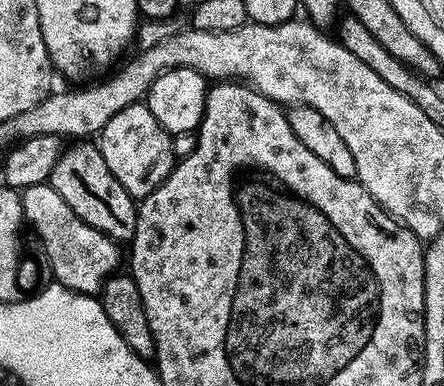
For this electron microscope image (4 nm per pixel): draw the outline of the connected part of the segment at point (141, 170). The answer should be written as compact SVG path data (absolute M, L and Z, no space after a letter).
M139 102L120 110L98 135L98 145L106 166L134 200L149 195L166 176L178 159L172 150L172 135L163 130L145 103Z

